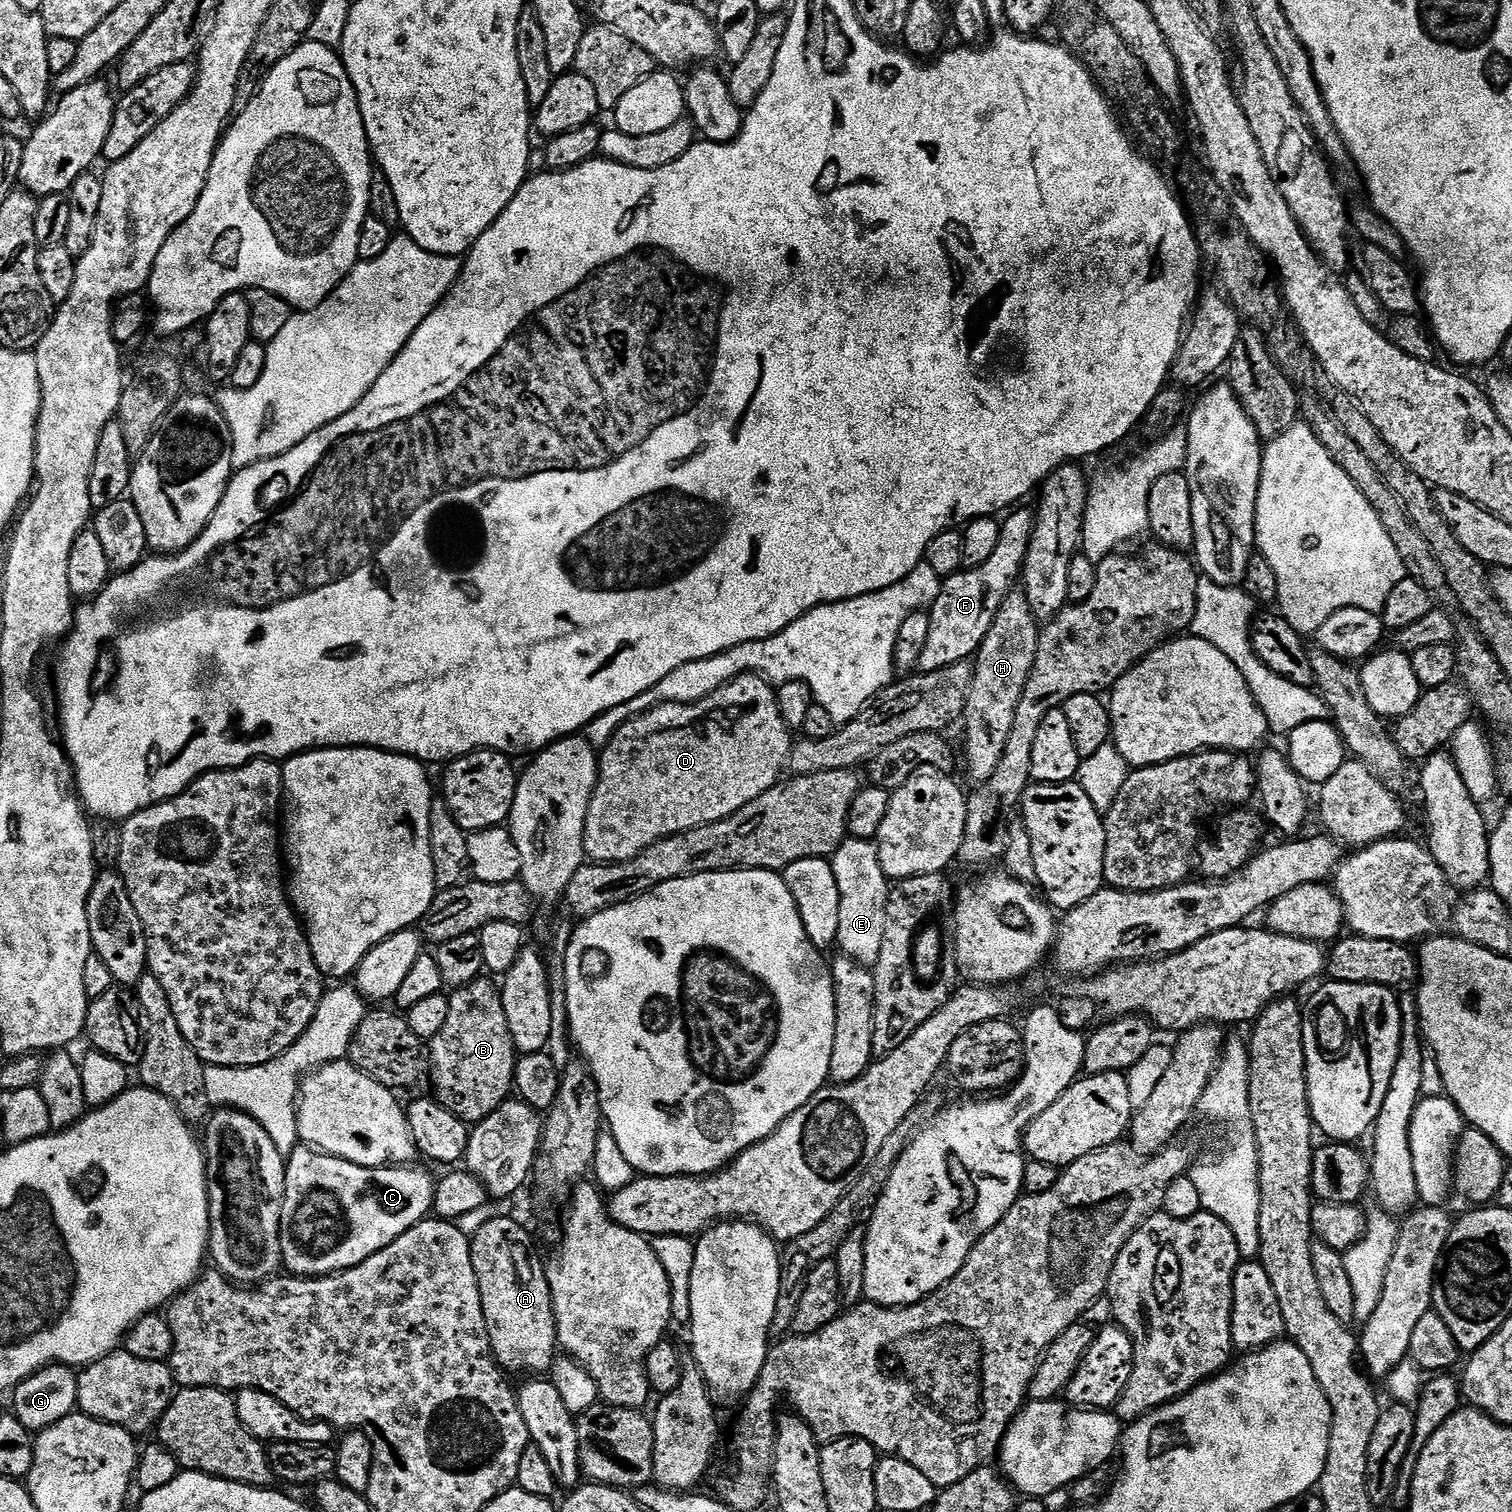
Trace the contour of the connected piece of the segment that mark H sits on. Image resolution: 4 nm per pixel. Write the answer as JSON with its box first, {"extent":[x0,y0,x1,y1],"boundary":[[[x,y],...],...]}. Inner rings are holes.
{"extent":[962,590,1041,785],"boundary":[[[1013,590],[1009,592],[1006,599],[1002,602],[1002,606],[998,610],[998,614],[994,618],[994,622],[990,626],[982,646],[975,654],[972,665],[972,685],[966,694],[966,706],[962,717],[962,725],[964,724],[964,756],[962,752],[962,764],[963,767],[964,764],[968,767],[968,776],[973,780],[973,785],[985,784],[990,778],[990,774],[994,774],[994,770],[998,770],[998,762],[1002,762],[1002,750],[1006,750],[1006,741],[1010,738],[1010,729],[1014,727],[1014,710],[1018,710],[1018,701],[1022,699],[1022,690],[1026,690],[1026,682],[1030,678],[1030,670],[1034,670],[1034,658],[1038,654],[1038,642],[1040,641],[1041,631],[1041,625],[1034,618],[1034,614],[1030,610],[1030,602],[1026,602],[1023,591]]]}

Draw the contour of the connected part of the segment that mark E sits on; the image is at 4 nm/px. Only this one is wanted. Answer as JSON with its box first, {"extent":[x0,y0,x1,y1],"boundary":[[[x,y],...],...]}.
{"extent":[830,839,890,966],"boundary":[[[845,839],[830,858],[834,879],[838,882],[839,951],[865,966],[874,966],[882,954],[882,938],[886,934],[886,906],[890,877],[882,870],[878,850],[871,840]]]}

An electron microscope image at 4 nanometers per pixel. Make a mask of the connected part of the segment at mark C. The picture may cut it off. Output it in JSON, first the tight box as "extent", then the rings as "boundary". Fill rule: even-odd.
{"extent":[283,1142,434,1276],"boundary":[[[301,1142],[284,1166],[283,1267],[294,1276],[330,1276],[378,1254],[433,1211],[434,1176],[416,1166],[367,1168]]]}

